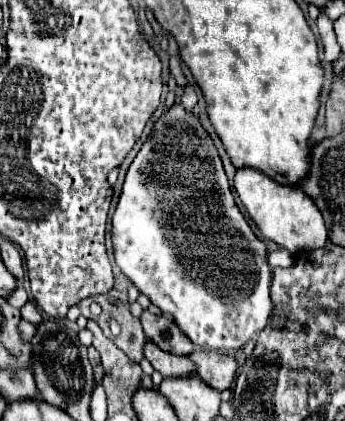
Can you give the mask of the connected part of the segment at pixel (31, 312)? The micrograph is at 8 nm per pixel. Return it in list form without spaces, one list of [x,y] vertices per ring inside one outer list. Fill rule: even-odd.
[[[28,302],[24,308],[20,308],[20,312],[22,312],[22,318],[28,320],[28,322],[32,322],[32,324],[42,324],[44,322],[42,314],[38,312],[38,308],[32,302]]]

